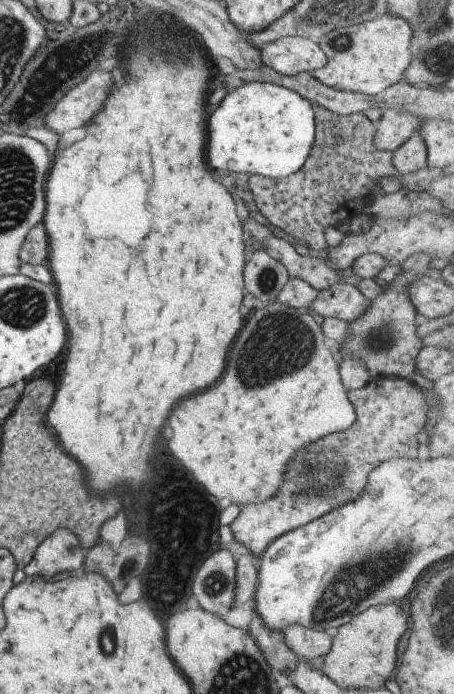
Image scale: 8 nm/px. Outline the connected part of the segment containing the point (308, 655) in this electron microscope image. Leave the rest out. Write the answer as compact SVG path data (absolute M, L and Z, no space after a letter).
M292 624L283 632L286 646L298 657L312 660L326 656L330 652L332 633L325 630L304 628L302 624Z

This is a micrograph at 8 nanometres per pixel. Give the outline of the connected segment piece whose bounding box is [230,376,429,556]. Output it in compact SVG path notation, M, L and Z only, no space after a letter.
M385 376L375 377L358 390L351 390L348 400L354 406L356 420L354 424L338 434L330 434L326 438L320 438L318 442L302 448L298 454L300 460L296 460L296 468L289 467L287 479L280 484L280 492L276 496L258 502L258 504L243 504L240 506L240 514L230 524L230 530L235 540L242 542L252 554L261 556L272 540L286 534L304 524L310 524L312 520L318 520L320 516L328 514L330 510L340 508L346 502L356 500L360 492L366 488L371 472L386 460L395 458L415 459L418 456L418 434L423 431L428 418L428 404L422 391L410 380L405 378L390 378Z

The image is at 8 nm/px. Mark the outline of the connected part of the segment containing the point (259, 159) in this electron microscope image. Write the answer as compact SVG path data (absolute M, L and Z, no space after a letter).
M250 81L228 92L208 118L208 162L216 170L265 176L269 180L294 175L306 162L316 138L313 103L289 88L274 83Z

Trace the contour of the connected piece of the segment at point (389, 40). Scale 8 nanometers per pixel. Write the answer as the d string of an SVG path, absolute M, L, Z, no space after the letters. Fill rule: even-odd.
M389 12L364 24L337 27L321 37L318 44L327 62L311 75L324 86L370 97L399 83L413 58L411 24Z

